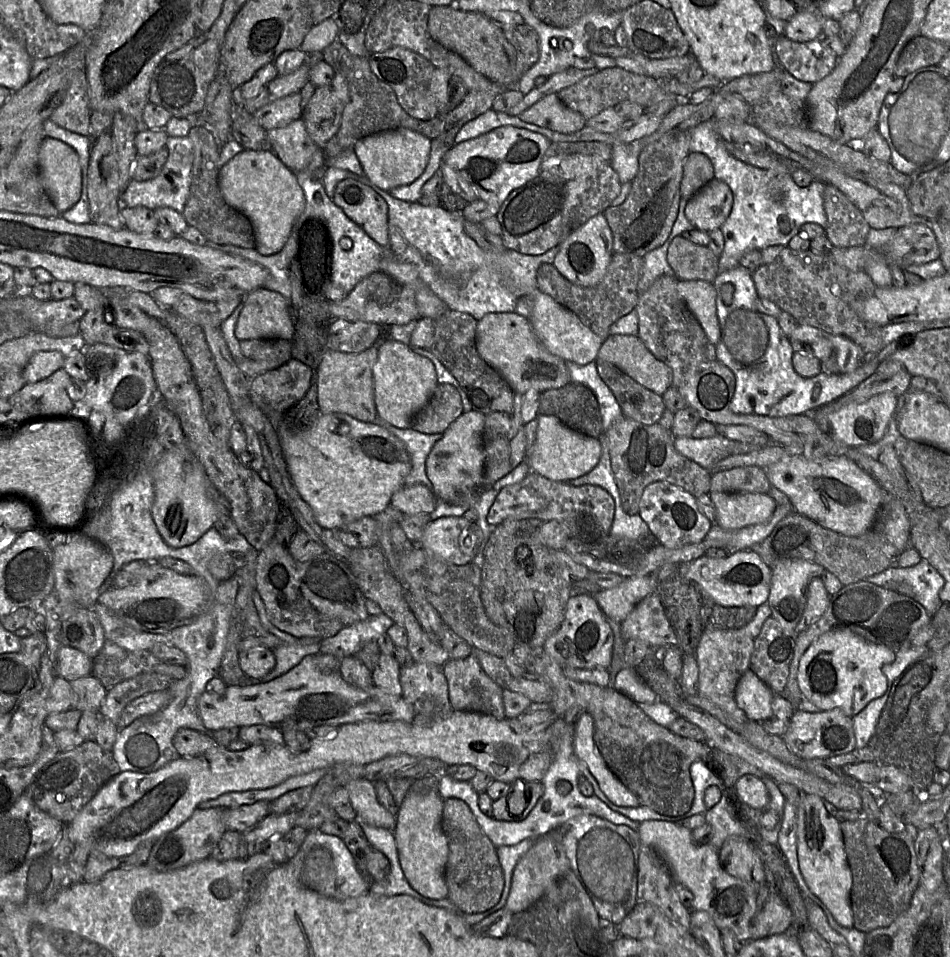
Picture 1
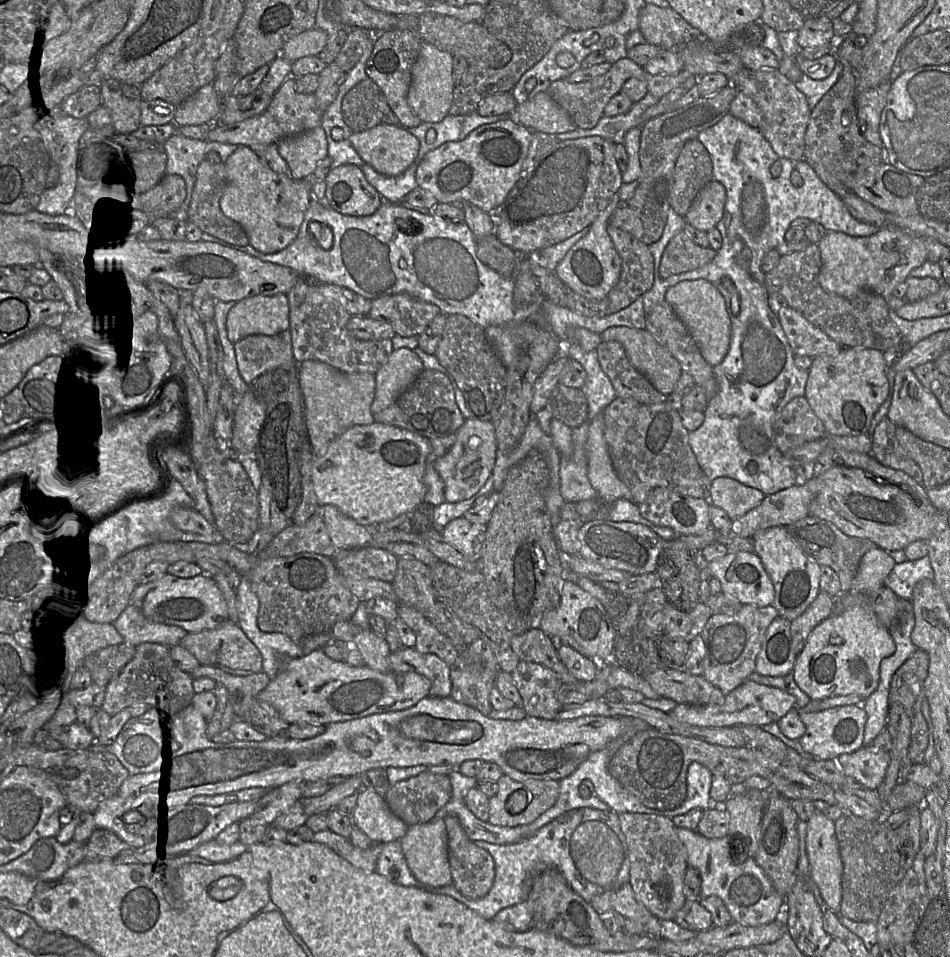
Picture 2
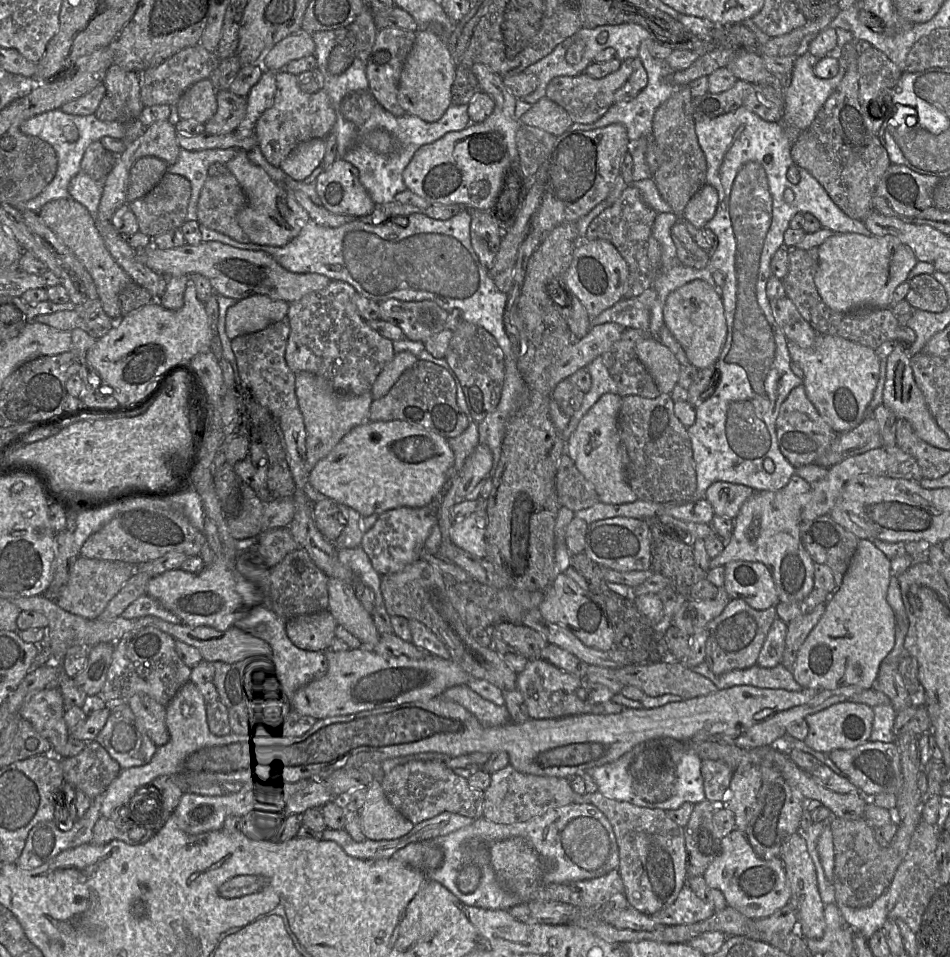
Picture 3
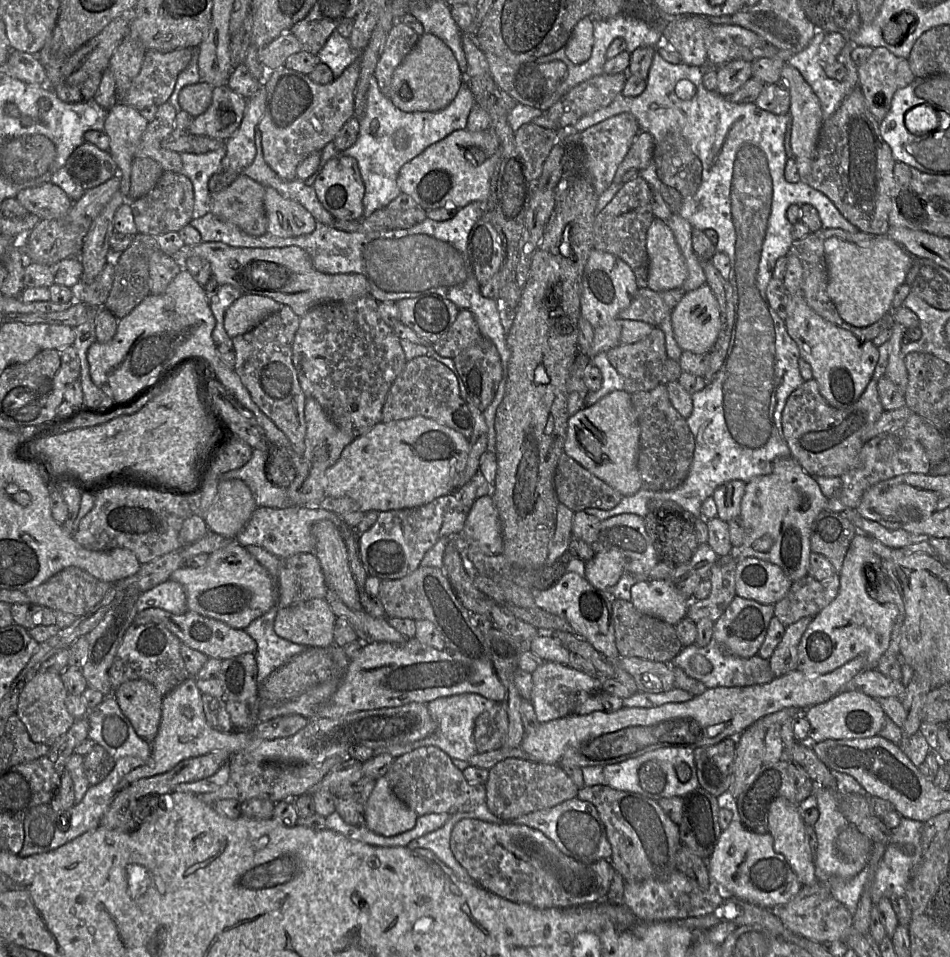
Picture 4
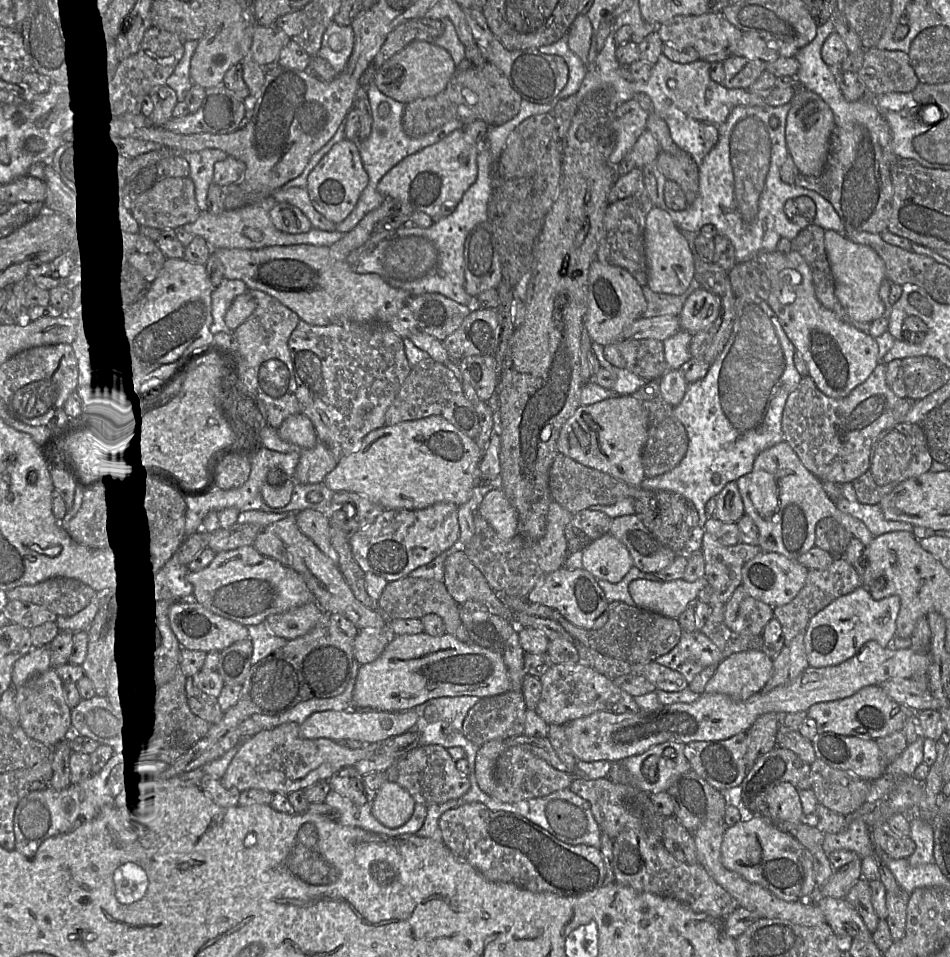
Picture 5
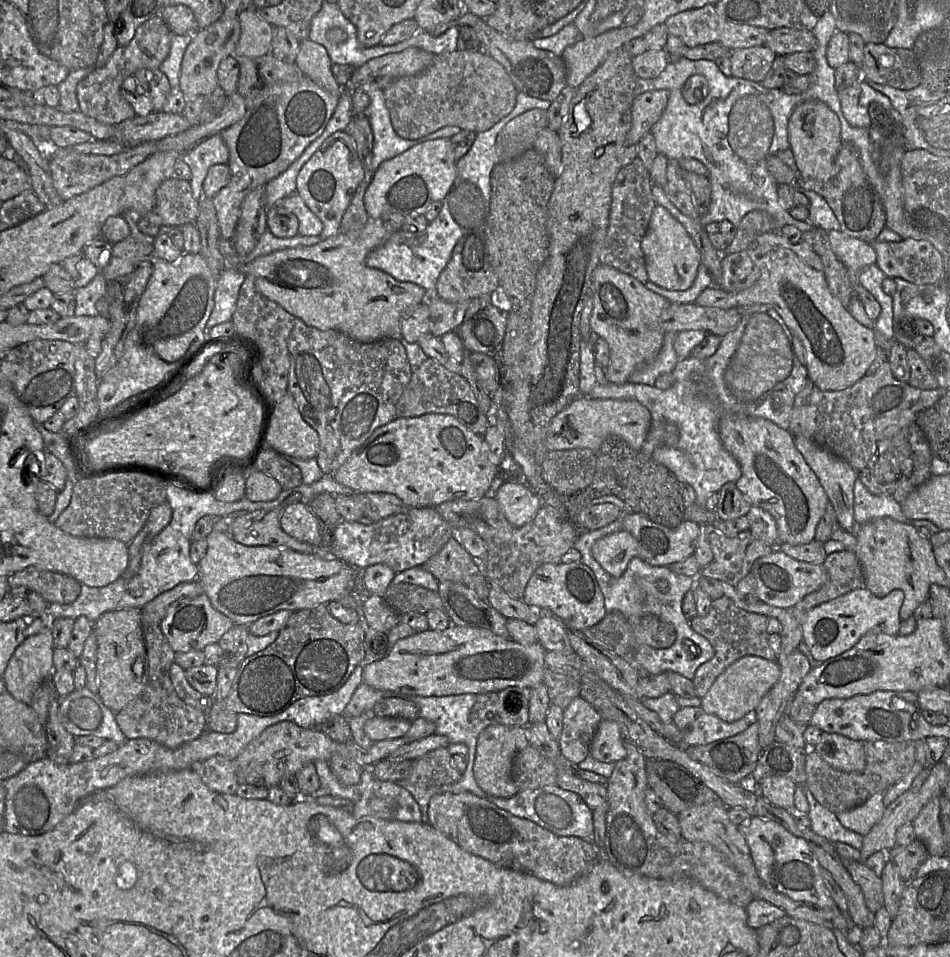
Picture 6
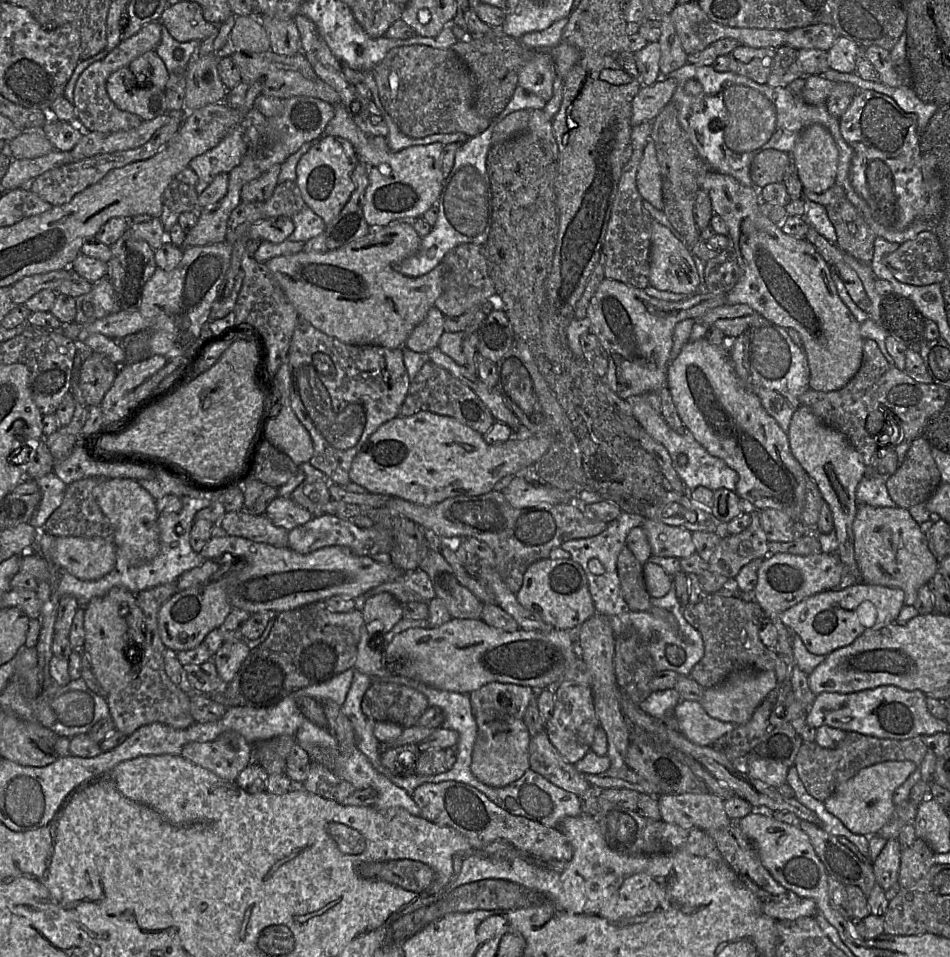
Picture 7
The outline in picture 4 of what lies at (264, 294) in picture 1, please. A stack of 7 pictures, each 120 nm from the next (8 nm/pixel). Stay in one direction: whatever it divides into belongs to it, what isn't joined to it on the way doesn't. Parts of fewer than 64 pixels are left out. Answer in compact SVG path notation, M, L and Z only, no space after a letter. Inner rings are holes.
M241 294L223 313L223 328L230 338L244 334L256 327L282 305L267 297L256 294Z

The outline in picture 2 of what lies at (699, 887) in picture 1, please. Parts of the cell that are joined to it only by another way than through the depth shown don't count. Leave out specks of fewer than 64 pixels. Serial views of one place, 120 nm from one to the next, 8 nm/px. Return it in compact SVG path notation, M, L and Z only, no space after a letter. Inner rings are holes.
M677 828L677 834L687 851L687 865L697 869L700 873L700 897L719 897L729 911L733 921L745 926L761 926L771 923L782 916L785 899L775 890L763 869L751 857L741 857L739 860L734 860L731 855L730 846L734 846L735 844L735 841L731 840L731 838L736 837L726 836L723 838L708 839L700 835L697 830L688 830L685 828Z

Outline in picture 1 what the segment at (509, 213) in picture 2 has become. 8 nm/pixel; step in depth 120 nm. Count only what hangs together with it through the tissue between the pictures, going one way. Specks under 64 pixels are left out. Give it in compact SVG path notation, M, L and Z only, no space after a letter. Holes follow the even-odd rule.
M582 154L542 160L538 174L514 190L500 206L497 218L506 249L527 255L542 255L558 247L591 217L604 213L619 195L621 183L611 164Z

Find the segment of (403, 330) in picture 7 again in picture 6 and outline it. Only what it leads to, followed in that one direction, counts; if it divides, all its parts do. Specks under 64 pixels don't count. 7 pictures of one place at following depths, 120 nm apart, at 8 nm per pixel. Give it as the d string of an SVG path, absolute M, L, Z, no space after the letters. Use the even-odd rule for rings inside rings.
M398 212L384 213L376 219L370 219L357 231L337 233L335 236L307 247L287 248L260 256L242 264L239 269L254 278L256 290L279 304L287 312L305 324L320 330L342 332L361 343L373 343L382 339L402 339L401 320L410 308L424 301L427 291L412 282L402 282L386 272L366 265L367 255L380 246L393 233L401 230L406 216Z

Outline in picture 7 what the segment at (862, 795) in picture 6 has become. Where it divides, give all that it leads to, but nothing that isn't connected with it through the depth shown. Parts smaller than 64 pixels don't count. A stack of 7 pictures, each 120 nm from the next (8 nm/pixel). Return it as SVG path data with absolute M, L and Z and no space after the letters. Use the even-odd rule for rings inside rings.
M847 732L845 738L834 748L822 748L815 742L804 742L795 758L794 767L807 792L823 803L837 786L855 776L863 768L886 761L912 761L917 766L920 765L928 751L921 737L894 740Z

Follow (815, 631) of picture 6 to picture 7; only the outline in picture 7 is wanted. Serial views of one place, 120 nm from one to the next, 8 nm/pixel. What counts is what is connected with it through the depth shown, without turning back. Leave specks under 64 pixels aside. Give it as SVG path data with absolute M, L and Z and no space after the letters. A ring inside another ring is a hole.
M860 583L842 590L832 589L809 596L782 612L780 619L792 633L800 636L809 652L828 656L851 644L864 632L896 622L903 606L902 589Z

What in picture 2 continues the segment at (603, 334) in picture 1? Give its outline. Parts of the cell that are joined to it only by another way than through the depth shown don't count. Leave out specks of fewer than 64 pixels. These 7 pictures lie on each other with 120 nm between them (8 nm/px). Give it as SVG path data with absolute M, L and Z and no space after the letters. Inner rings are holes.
M610 223L607 226L607 232L622 262L618 283L601 300L590 300L584 298L575 293L572 289L568 289L566 295L564 295L563 306L587 317L603 318L628 307L636 301L637 298L651 289L654 282L654 258L649 245L641 242L631 234Z

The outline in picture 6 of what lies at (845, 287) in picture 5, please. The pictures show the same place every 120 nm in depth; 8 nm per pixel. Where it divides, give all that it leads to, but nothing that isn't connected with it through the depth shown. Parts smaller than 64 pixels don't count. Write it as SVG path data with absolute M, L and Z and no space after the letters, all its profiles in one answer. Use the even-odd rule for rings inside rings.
M840 230L829 231L828 236L833 252L849 271L854 294L857 274L863 268L876 264L877 254L871 243L850 237Z

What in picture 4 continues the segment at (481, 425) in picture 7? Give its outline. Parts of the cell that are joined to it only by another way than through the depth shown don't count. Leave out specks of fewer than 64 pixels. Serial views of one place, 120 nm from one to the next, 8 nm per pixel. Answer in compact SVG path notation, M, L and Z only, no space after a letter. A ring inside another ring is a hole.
M419 356L407 361L403 371L390 387L382 409L382 422L385 423L416 416L435 420L468 439L473 433L474 420L460 395L456 376L442 362L429 356Z

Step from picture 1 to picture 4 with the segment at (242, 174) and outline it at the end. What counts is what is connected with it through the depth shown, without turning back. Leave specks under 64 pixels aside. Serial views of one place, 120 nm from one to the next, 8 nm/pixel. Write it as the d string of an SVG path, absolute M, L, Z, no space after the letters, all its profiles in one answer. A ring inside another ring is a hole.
M272 187L265 188L264 208L267 232L274 236L300 236L311 233L316 227L316 220L307 209Z

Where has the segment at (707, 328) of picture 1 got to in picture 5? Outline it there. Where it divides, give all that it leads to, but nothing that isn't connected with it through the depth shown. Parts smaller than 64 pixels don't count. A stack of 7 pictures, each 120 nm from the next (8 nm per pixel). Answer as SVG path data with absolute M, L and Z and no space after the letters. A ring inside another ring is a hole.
M699 288L686 299L679 314L681 329L695 335L713 324L719 313L719 298L712 292Z

